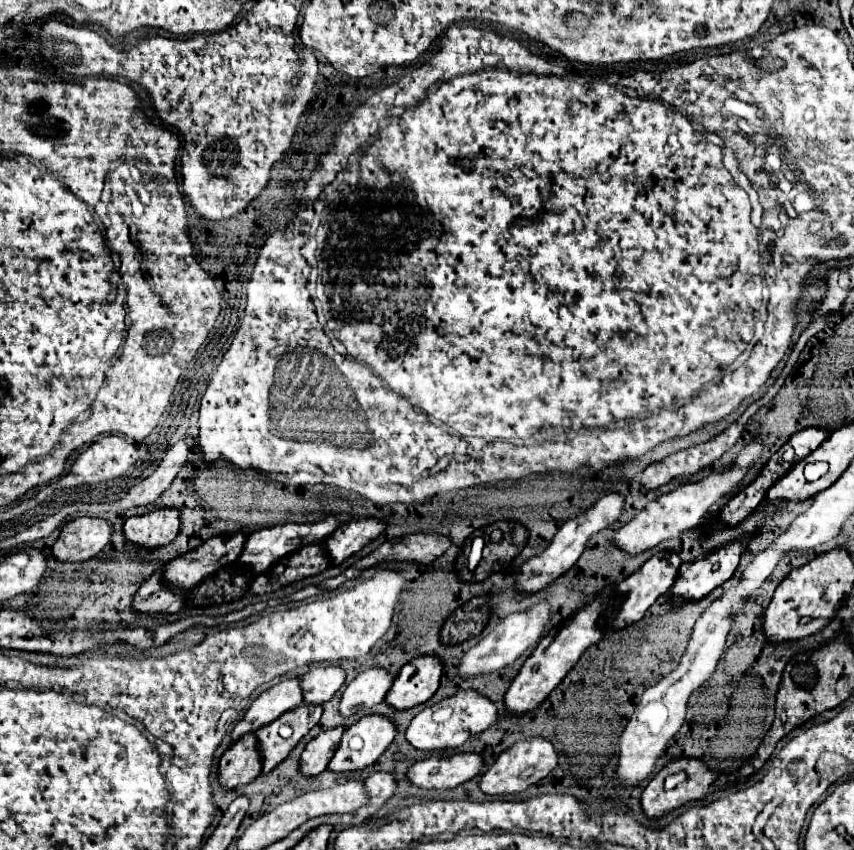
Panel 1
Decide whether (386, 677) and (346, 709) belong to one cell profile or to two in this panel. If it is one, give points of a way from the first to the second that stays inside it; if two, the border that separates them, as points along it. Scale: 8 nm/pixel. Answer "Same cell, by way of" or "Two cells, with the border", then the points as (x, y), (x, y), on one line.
Same cell, by way of (364, 696), (344, 707)

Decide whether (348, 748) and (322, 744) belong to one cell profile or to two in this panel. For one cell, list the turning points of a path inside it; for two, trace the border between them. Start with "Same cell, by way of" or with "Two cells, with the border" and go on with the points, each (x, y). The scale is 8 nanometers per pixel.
Two cells, with the border (328, 768), (329, 763), (331, 762), (331, 759), (333, 758), (333, 755), (335, 754), (335, 751), (338, 749), (339, 743), (343, 738), (345, 728)

